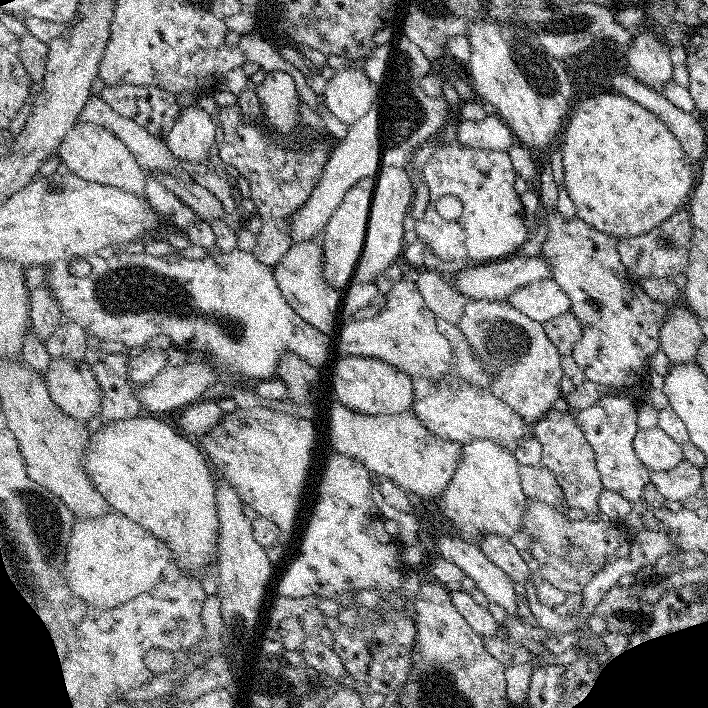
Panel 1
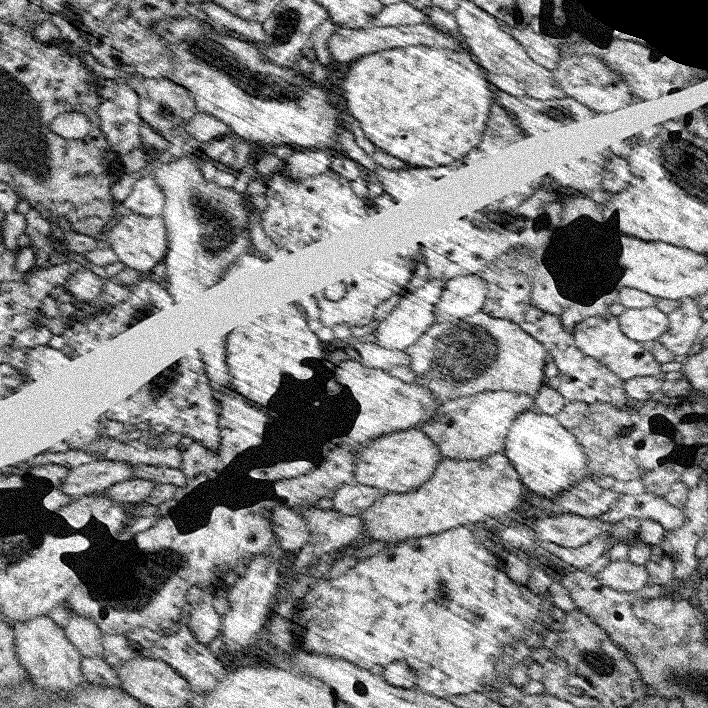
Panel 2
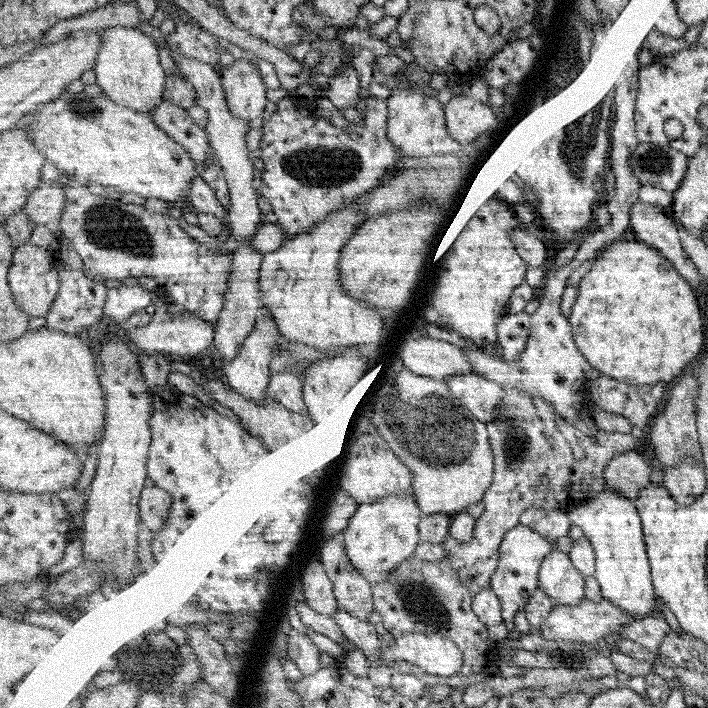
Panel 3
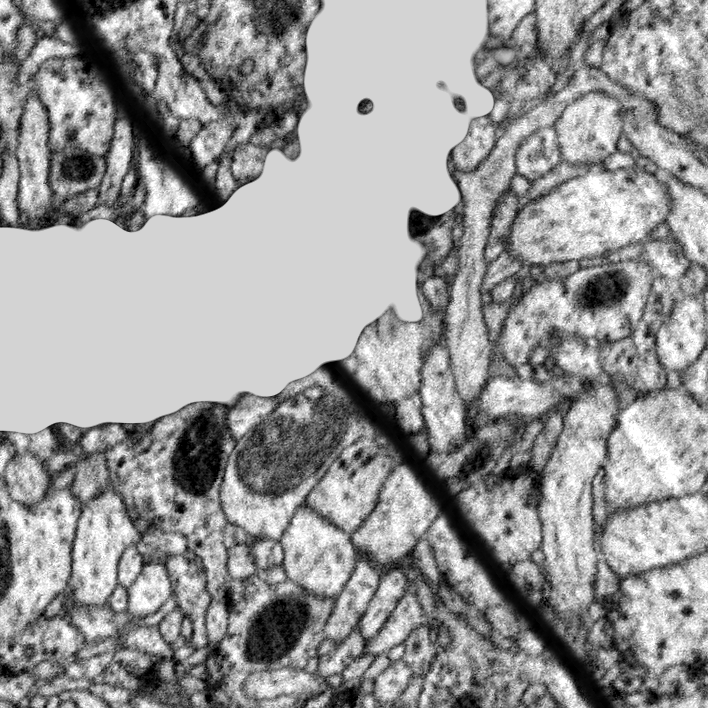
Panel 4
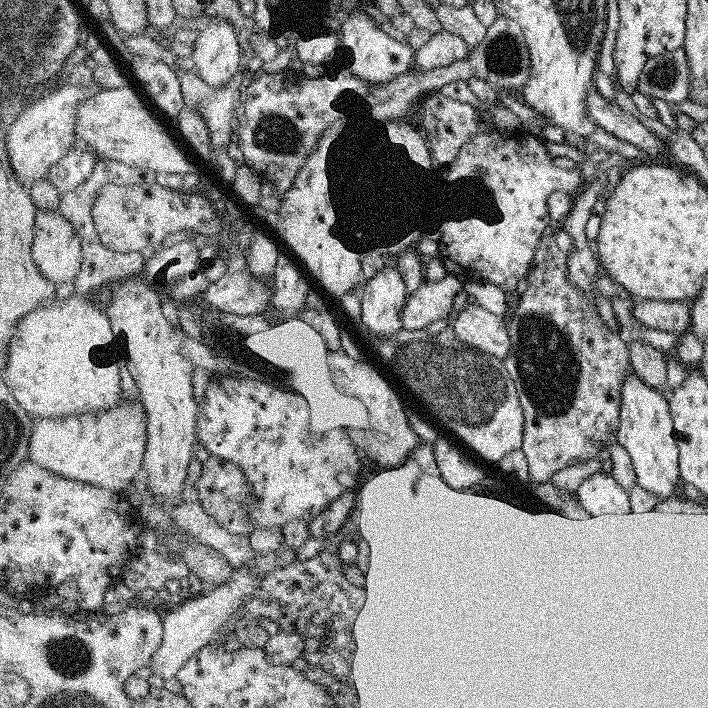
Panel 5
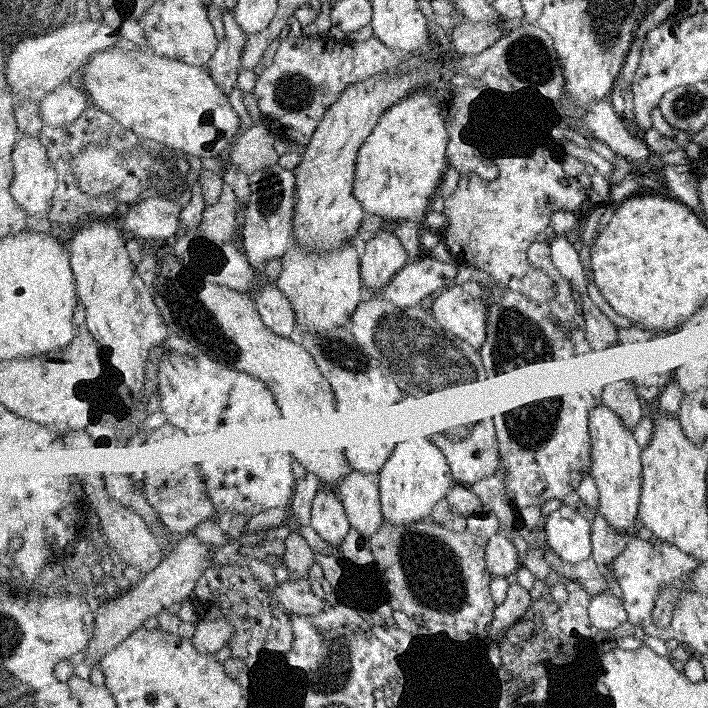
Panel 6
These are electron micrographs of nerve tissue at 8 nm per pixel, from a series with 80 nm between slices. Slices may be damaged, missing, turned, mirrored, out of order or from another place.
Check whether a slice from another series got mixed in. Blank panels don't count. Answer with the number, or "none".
none

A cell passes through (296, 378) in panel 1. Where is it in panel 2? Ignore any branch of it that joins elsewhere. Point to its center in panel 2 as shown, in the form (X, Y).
(291, 530)

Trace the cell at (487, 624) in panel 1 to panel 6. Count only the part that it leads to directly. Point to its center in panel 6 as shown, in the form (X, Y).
(298, 597)

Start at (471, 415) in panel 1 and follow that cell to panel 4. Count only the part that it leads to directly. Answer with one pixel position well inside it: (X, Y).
(346, 493)

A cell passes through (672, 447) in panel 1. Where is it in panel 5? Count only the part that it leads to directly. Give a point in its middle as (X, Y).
(610, 501)

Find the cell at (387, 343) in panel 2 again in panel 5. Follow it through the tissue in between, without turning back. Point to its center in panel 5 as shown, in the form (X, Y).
(435, 301)

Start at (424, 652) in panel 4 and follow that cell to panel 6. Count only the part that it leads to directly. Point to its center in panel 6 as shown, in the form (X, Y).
(298, 557)

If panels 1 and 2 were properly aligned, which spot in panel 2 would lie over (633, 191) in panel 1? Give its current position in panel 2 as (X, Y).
(442, 116)

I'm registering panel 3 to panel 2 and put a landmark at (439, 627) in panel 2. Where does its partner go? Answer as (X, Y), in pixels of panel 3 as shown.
(242, 548)

